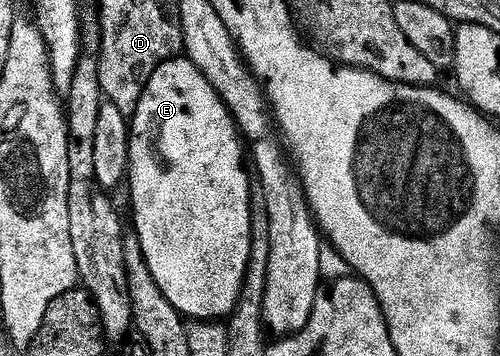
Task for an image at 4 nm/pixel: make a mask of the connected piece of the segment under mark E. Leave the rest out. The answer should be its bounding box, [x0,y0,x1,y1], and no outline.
[126,58,254,322]

